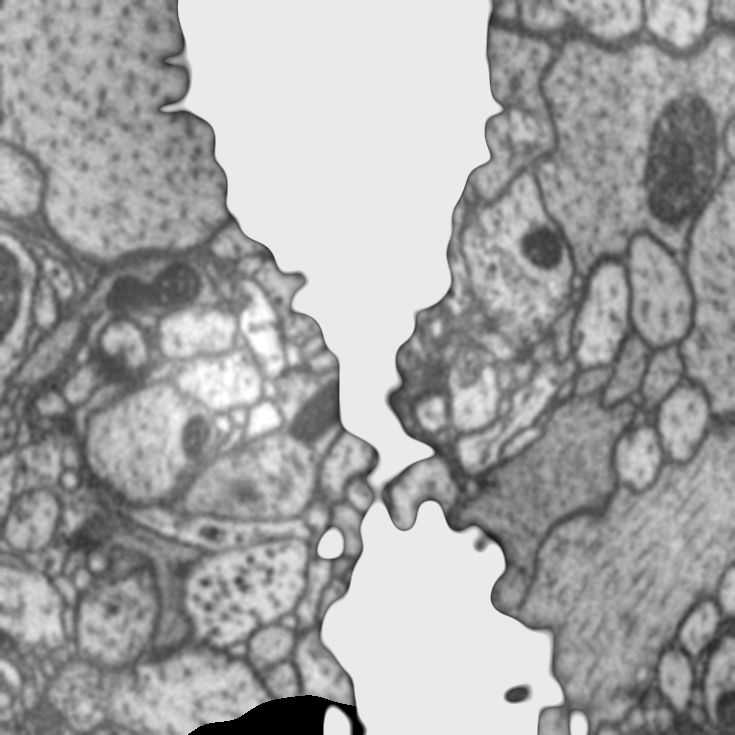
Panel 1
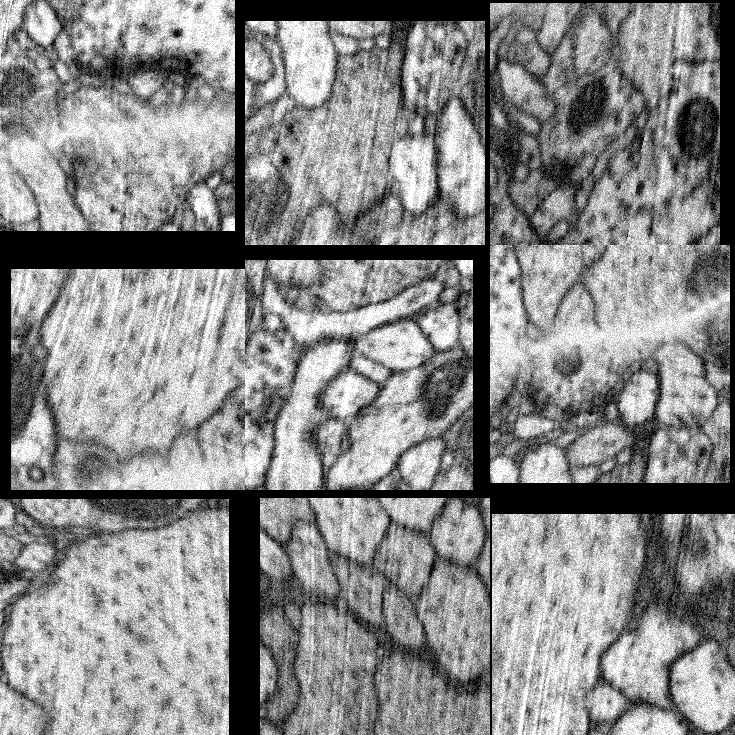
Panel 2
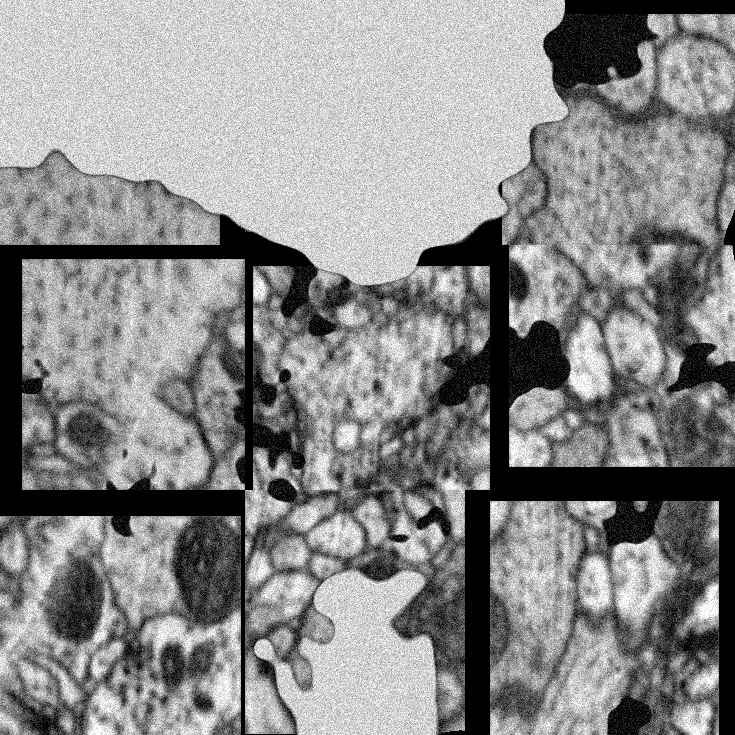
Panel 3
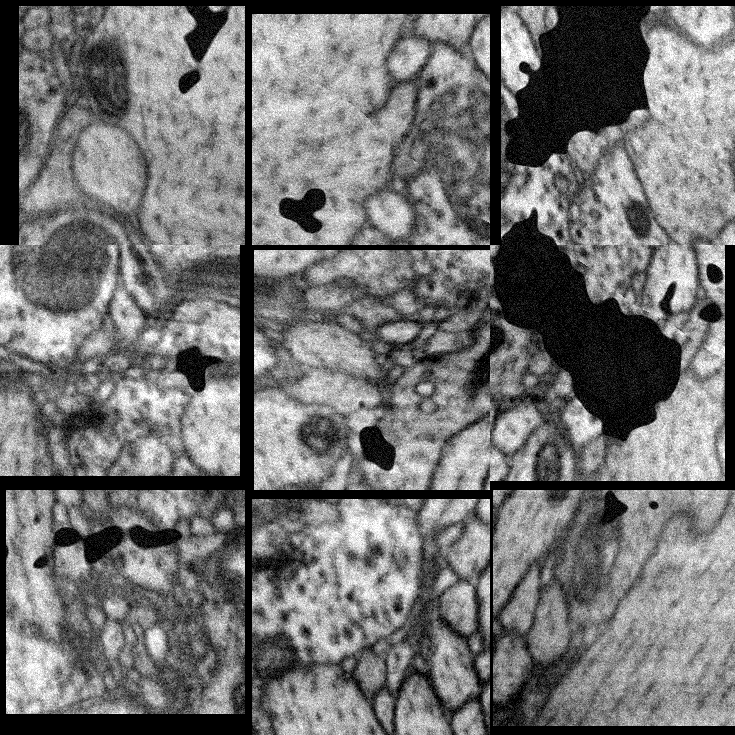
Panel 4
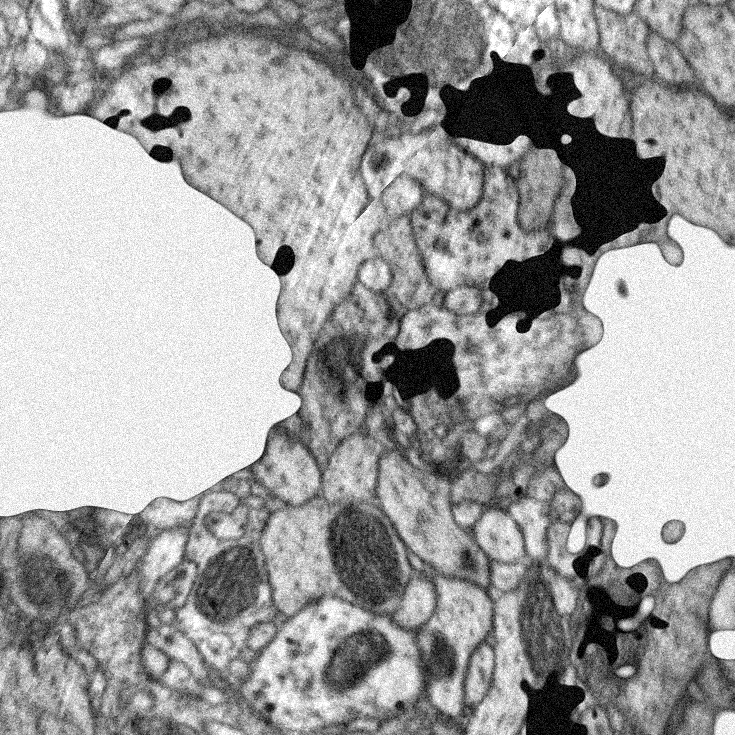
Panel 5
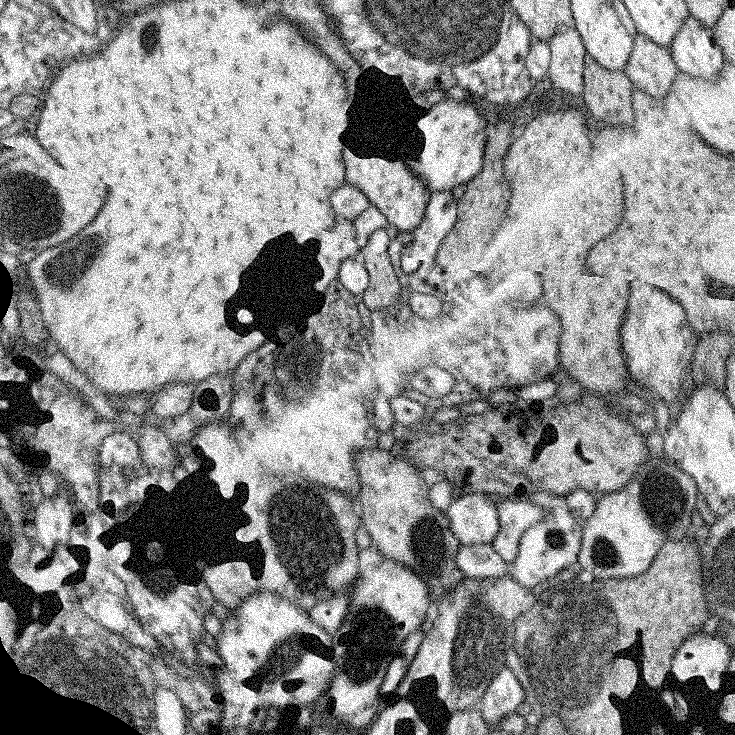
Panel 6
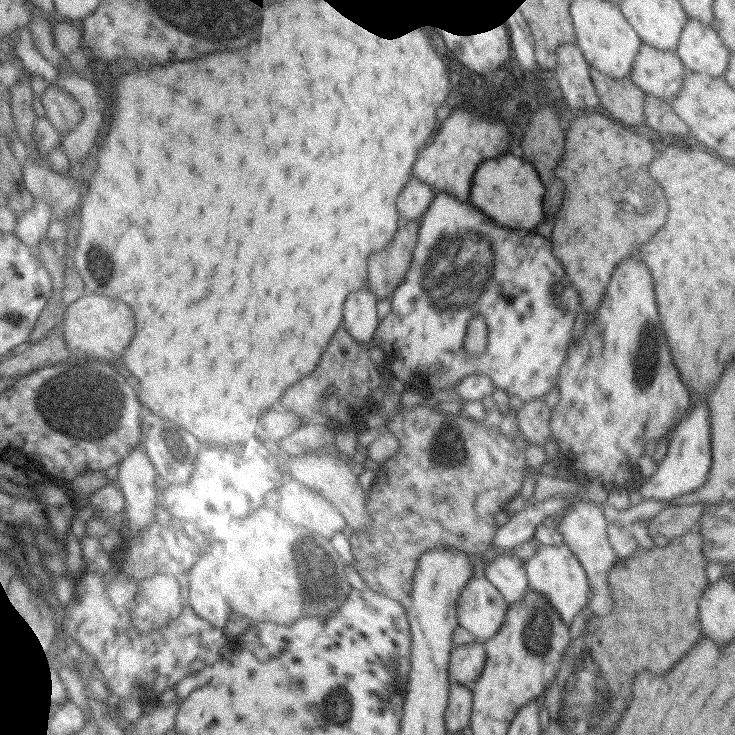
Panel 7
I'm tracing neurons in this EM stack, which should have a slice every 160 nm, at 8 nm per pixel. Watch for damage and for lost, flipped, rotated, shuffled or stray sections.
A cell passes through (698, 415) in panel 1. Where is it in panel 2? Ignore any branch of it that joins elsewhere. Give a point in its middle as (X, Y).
(462, 164)

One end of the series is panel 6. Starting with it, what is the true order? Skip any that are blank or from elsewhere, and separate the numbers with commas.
6, 5, 3, 2, 7, 4, 1

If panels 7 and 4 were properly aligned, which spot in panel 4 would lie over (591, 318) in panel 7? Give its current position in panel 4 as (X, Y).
(588, 211)

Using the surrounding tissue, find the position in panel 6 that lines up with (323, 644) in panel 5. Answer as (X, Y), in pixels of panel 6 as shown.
(267, 632)

